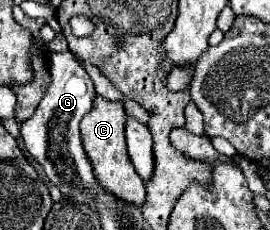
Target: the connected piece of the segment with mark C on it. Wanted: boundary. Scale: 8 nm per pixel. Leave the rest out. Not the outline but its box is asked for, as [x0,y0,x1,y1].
[81,95,145,207]

